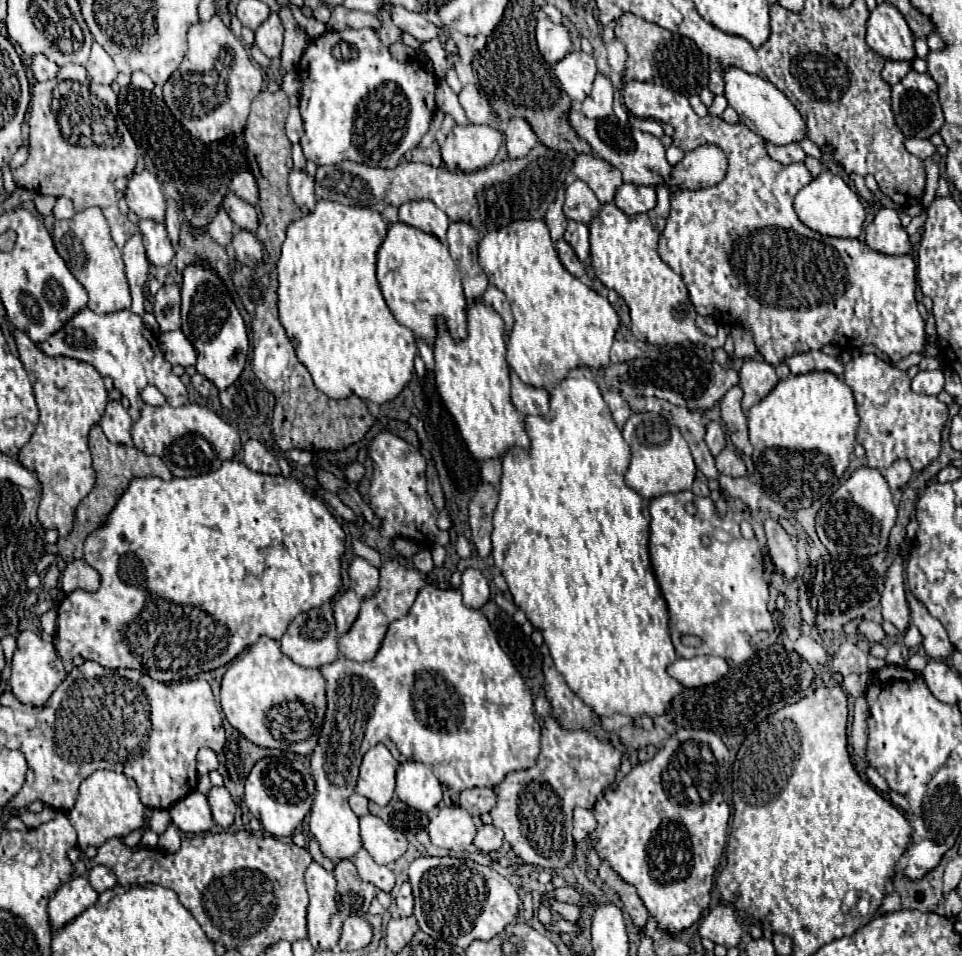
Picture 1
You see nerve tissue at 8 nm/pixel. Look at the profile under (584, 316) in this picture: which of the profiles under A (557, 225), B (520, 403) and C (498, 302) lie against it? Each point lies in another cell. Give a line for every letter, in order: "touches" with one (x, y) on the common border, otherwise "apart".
A: touches (548, 230)
B: touches (527, 383)
C: touches (509, 305)

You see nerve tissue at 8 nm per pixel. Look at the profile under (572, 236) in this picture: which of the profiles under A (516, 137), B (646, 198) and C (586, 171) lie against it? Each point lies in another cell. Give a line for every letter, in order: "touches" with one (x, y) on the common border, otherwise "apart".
A: apart
B: apart
C: apart

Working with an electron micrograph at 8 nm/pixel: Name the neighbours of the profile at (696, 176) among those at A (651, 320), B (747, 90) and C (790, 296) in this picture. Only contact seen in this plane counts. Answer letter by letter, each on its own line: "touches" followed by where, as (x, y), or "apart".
A: touches (668, 187)
B: apart
C: touches (717, 183)

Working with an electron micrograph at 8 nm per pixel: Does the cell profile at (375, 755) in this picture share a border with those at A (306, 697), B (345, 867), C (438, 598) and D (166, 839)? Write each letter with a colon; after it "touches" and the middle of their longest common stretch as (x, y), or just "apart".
A: apart
B: apart
C: touches (367, 751)
D: apart

